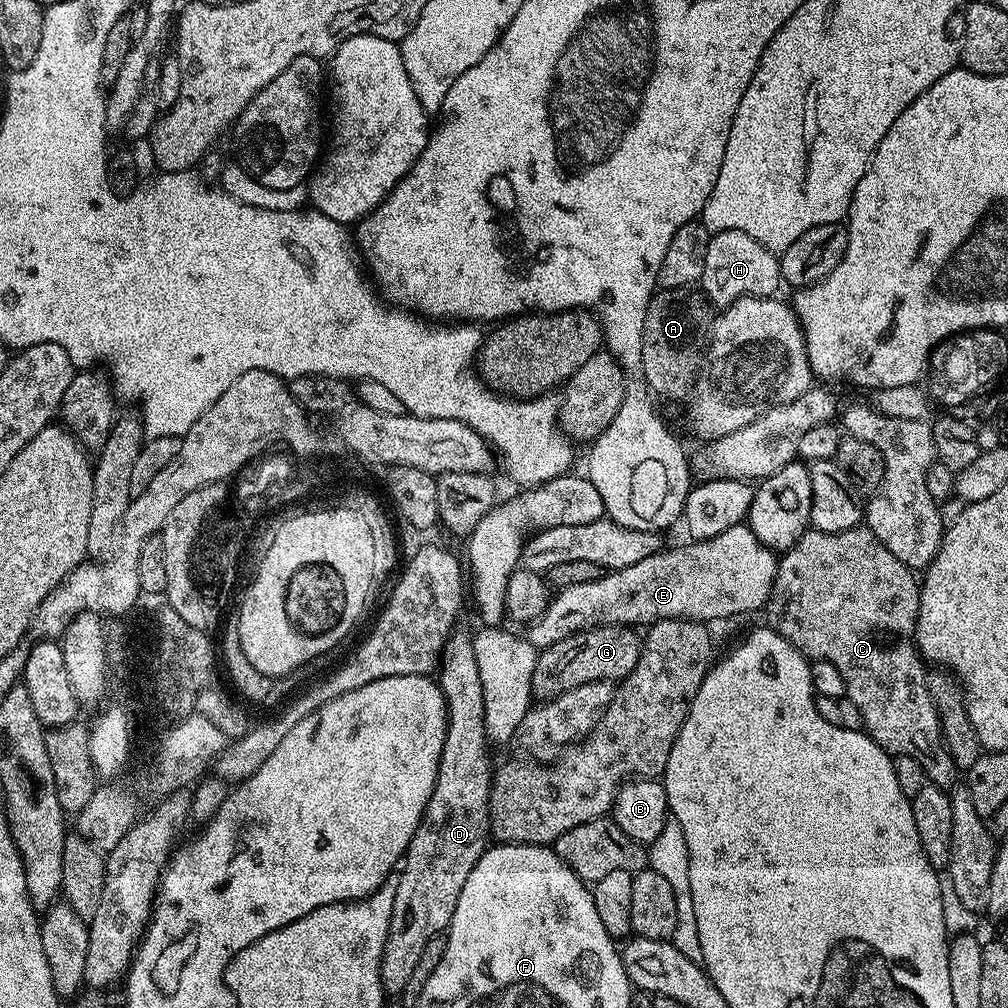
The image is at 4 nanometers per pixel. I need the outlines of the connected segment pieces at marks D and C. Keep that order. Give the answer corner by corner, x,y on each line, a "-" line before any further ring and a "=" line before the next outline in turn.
453,631
448,639
438,669
438,683
448,707
448,729
446,742
442,746
442,758
438,762
438,778
434,782
430,802
426,802
426,810
418,822
418,830
414,830
414,838
410,838
410,846
403,854
402,867
399,869
400,881
394,884
394,910
390,914
390,930
386,934
386,946
382,950
380,963
380,981
385,993
392,998
399,997
406,982
410,982
410,973
418,963
426,942
441,935
452,923
452,915
458,906
458,894
462,894
462,886
466,886
470,870
474,870
478,858
482,858
490,844
488,799
492,789
494,763
488,757
490,741
484,725
482,680
478,678
478,664
474,662
476,645
473,637
460,631
=
866,526
842,530
841,532
809,530
804,532
802,538
798,538
798,542
794,542
794,546
790,546
787,552
779,557
774,586
770,590
766,605
766,613
768,612
766,624
767,627
774,629
782,638
790,641
802,655
808,657
809,661
825,660
826,662
832,662
838,668
839,673
842,674
842,681
845,682
844,695
850,698
850,702
854,702
854,706
858,706
858,711
862,714
863,731
868,733
869,738
883,752
888,753
891,757
909,756
916,759
922,765
922,770
926,770
929,784
937,784
939,788
952,790
958,784
958,781
956,781
958,769
956,763
950,758
948,747
944,744
938,710
930,698
926,664
916,650
916,623
918,622
919,609
920,584
918,583
917,573
913,569
907,568
894,554
890,554
890,550
886,550
886,546
882,546
882,542
878,542
876,535

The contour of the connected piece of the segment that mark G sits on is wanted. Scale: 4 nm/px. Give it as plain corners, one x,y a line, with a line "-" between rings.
606,624
586,632
575,632
570,638
562,638
562,642
554,642
554,646
543,649
535,657
532,666
533,697
543,702
554,699
558,694
566,694
566,690
574,690
574,686
582,686
586,682
619,682
630,674
630,670
634,670
641,643
641,633
635,627
623,624

